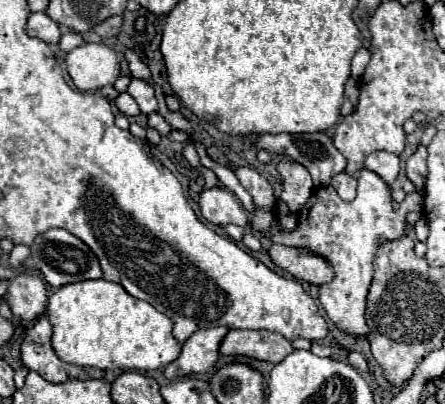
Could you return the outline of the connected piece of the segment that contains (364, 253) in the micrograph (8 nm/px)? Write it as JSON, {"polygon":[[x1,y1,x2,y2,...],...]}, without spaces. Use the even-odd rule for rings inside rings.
{"polygon":[[238,168,236,176,254,198,254,204,260,208,258,212,252,214,252,224,256,230,270,236,272,242,296,246,296,248,308,248,332,264,336,276,332,282,320,286,318,300,324,306,328,318,338,328,342,328,348,334,366,336,368,326,364,320,364,310,366,310,366,294,372,282,374,254,384,240,394,240,404,236,406,216,409,212,423,211,423,196,418,192,409,193,399,204,399,208,394,210,392,198,390,198,390,186,376,172,362,168,358,172,358,194,354,202,346,204,331,185,321,186,313,191,312,198,309,198,306,206,298,212,296,230,290,234,284,234,276,226,276,214,270,212,276,198,268,180,250,168]]}

